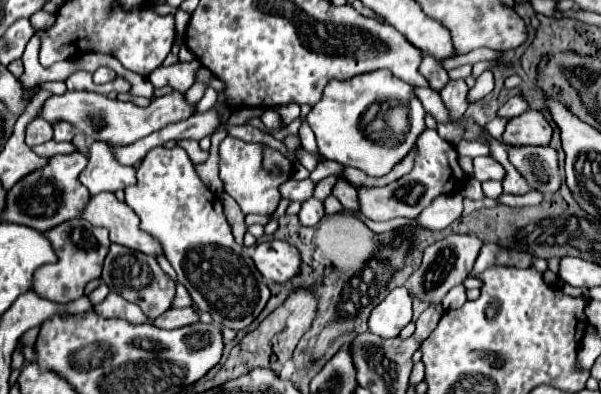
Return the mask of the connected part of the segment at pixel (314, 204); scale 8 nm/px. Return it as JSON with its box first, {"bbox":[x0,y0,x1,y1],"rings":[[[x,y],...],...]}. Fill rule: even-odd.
{"bbox":[300,198,324,226],"rings":[[[310,198],[310,200],[302,202],[300,222],[302,222],[304,226],[316,226],[322,218],[324,218],[324,202],[322,202],[322,200]]]}

